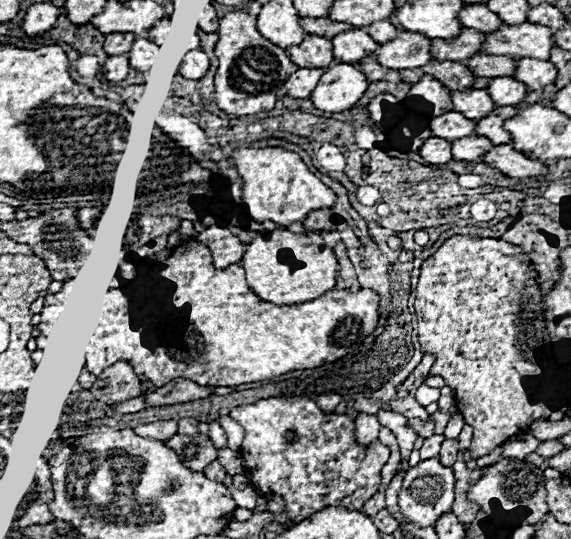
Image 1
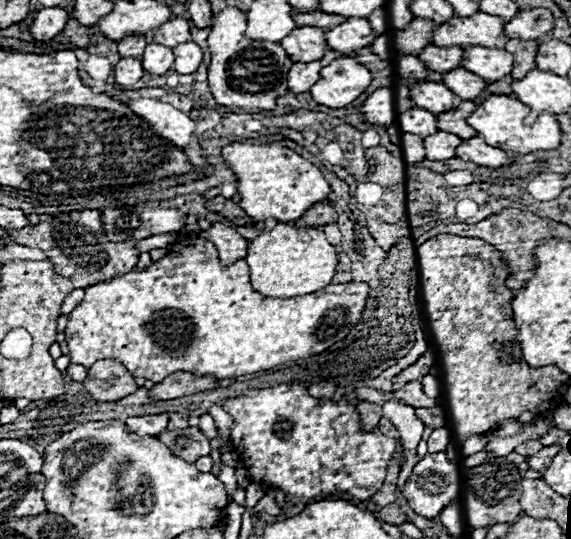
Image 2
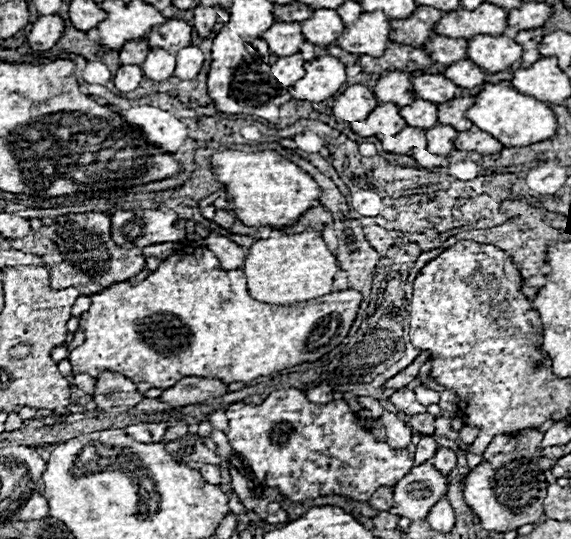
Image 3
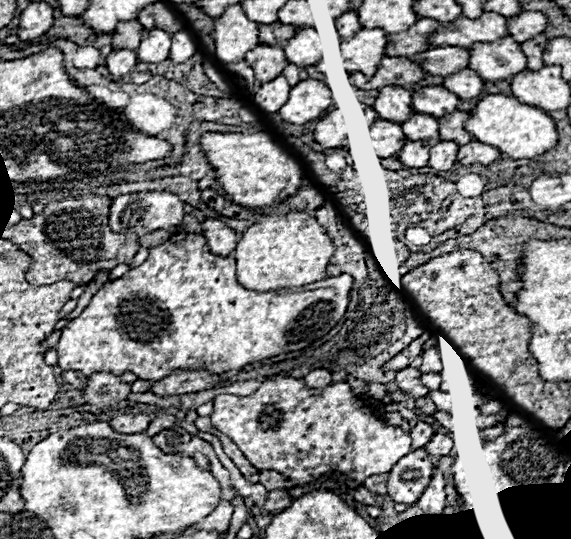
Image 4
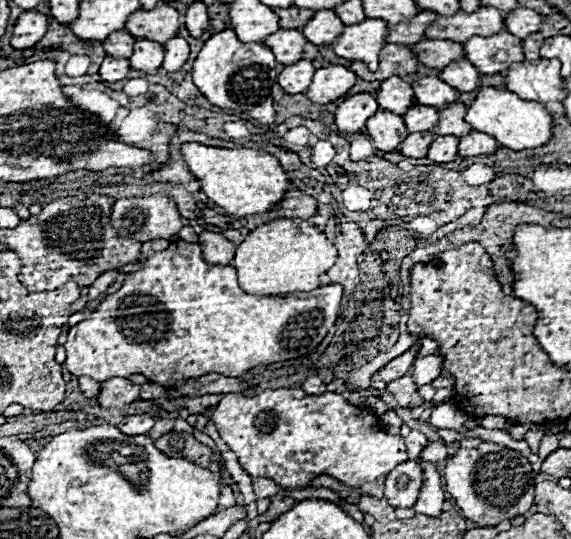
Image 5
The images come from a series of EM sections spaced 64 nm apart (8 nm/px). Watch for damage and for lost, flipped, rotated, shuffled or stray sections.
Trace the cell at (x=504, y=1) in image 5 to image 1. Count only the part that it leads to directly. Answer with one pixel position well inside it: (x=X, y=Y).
(x=546, y=15)

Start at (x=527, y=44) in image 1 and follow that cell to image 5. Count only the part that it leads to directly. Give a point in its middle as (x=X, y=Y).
(x=486, y=22)

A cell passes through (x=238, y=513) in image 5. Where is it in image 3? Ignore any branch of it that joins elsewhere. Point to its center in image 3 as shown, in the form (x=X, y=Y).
(x=227, y=528)

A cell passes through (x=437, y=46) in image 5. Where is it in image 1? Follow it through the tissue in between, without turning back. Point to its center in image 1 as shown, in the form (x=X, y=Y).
(x=483, y=67)

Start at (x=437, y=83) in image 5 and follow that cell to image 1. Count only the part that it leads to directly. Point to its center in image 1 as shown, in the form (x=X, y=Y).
(x=476, y=104)

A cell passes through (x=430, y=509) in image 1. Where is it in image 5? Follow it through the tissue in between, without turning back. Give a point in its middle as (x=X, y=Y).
(x=403, y=486)

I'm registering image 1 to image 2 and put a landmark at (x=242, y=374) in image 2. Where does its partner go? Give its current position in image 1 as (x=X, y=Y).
(x=247, y=381)

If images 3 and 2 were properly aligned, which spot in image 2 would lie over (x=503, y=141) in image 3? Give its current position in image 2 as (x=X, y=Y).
(x=502, y=148)

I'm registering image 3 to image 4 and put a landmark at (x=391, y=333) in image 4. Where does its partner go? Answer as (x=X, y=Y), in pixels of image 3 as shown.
(x=390, y=351)

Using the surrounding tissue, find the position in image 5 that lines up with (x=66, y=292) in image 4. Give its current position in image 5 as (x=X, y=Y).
(x=69, y=296)

